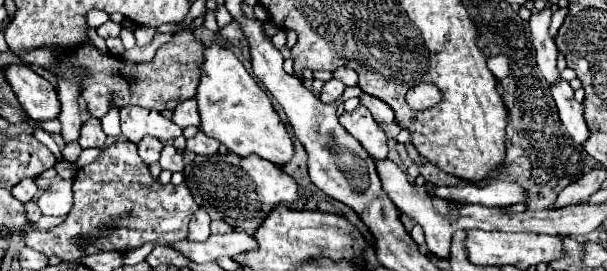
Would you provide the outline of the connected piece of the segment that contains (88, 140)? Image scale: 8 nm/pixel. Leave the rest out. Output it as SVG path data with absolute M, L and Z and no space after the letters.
M91 117L89 121L83 123L81 137L79 137L79 145L83 149L87 149L87 147L99 147L99 149L103 149L105 147L105 139L107 139L107 135L103 133L99 119Z

